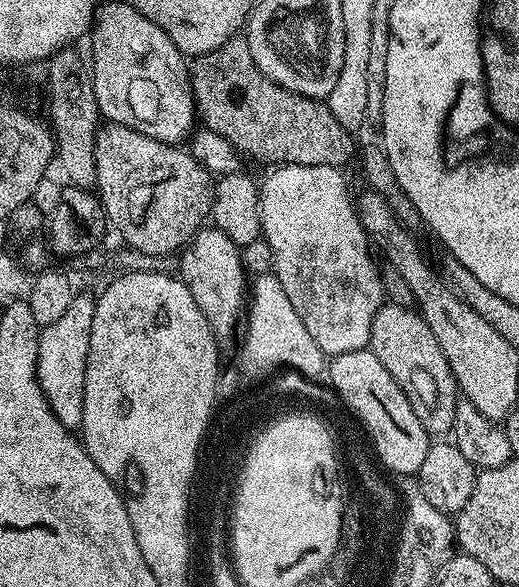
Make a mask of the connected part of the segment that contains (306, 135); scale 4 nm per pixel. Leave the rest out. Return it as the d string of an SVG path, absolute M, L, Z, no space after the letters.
M238 36L228 38L228 40L224 42L223 46L217 47L216 50L206 52L202 56L195 57L191 63L190 69L195 109L199 119L201 120L201 123L203 120L204 123L202 124L205 126L205 129L214 131L224 136L226 142L233 149L235 147L238 151L256 160L272 162L271 164L294 164L298 160L302 160L302 162L316 162L316 160L318 160L318 101L310 100L304 96L296 95L294 92L289 91L287 88L280 87L278 83L272 82L272 80L268 78L268 76L264 74L262 70L260 70L255 62L255 59L252 58L251 48L248 46L247 40L241 39Z

